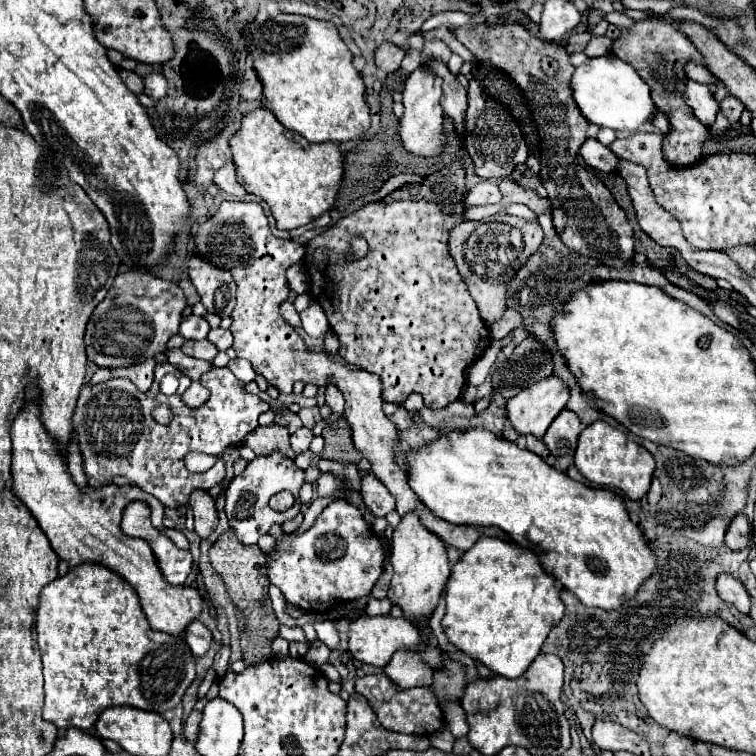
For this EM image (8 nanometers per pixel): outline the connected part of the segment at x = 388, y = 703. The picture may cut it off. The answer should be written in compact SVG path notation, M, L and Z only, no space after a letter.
M386 673L378 675L364 675L356 681L356 691L364 695L374 713L378 715L378 721L388 729L396 733L406 735L428 735L444 725L444 717L440 707L436 705L436 697L432 697L432 691L428 687L414 687L414 689L400 689L394 681L388 681Z

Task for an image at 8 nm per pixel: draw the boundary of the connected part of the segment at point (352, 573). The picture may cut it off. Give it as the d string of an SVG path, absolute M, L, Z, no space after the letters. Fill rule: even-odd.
M332 501L314 527L290 543L280 545L274 553L274 561L270 555L268 577L270 583L280 587L288 603L308 613L324 613L338 603L368 595L382 573L382 565L384 553L380 541L362 513L350 503ZM324 539L328 539L326 545L322 545Z

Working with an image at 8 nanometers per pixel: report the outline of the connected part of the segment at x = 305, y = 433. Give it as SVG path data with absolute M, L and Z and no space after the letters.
M300 427L296 433L292 433L292 437L290 437L290 445L292 445L292 449L294 449L296 453L302 453L302 451L306 451L306 449L310 447L312 439L314 439L312 429L308 429L308 427Z

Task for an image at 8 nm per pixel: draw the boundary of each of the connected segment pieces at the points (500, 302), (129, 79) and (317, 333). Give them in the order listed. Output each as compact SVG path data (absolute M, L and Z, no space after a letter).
M492 215L482 221L464 221L456 229L452 229L452 259L456 261L458 271L488 325L504 315L508 283L538 251L538 247L542 245L542 237L544 233L538 221L526 221L514 215Z
M118 69L120 77L124 79L126 87L134 93L134 95L142 95L144 93L144 79L138 77L134 71L126 71L126 69Z
M312 301L310 307L300 313L300 319L302 319L304 331L310 337L324 337L330 331L330 323L328 323L324 311L320 309L320 305L316 305L316 301Z

